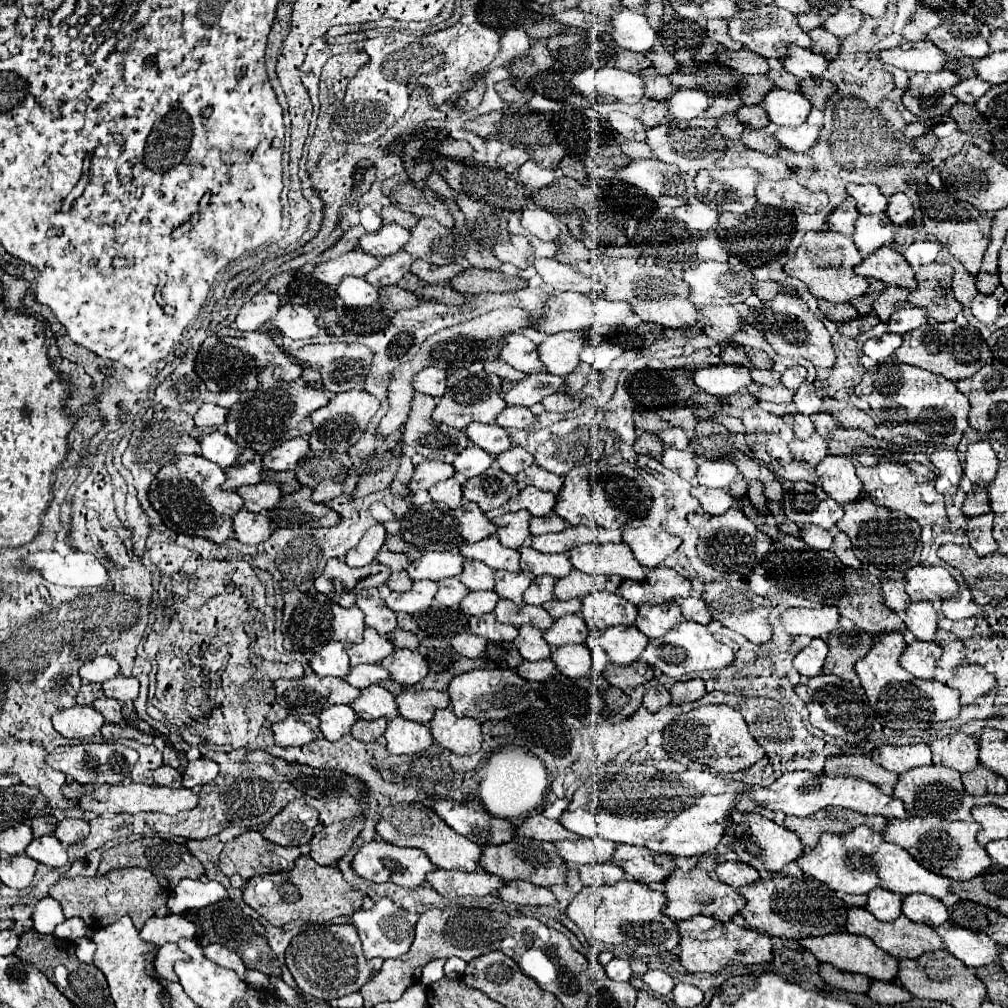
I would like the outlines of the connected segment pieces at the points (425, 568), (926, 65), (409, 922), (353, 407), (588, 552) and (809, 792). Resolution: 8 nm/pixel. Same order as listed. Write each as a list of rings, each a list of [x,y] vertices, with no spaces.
[[[425,551],[421,557],[417,557],[409,563],[407,575],[413,581],[417,581],[417,579],[439,581],[445,577],[457,577],[463,571],[463,561],[465,561],[465,557],[461,553]]]
[[[919,41],[919,43],[901,43],[895,49],[881,51],[879,55],[881,63],[899,67],[909,73],[933,73],[945,67],[947,55],[941,49],[935,49],[931,41]]]
[[[383,899],[379,901],[373,909],[361,909],[355,915],[351,915],[351,923],[357,927],[361,943],[363,943],[363,953],[367,959],[373,957],[381,957],[381,959],[389,959],[389,957],[401,957],[409,951],[413,937],[415,937],[415,923],[417,923],[419,915],[417,913],[409,913],[401,907],[397,907],[391,899]]]
[[[353,389],[353,391],[345,391],[345,393],[335,395],[325,407],[311,413],[313,431],[309,433],[309,449],[311,451],[343,453],[345,449],[351,447],[351,443],[361,439],[361,435],[365,433],[365,429],[377,409],[379,409],[379,405],[377,405],[375,397],[371,397],[363,389]]]
[[[587,543],[569,551],[571,565],[591,575],[621,575],[623,579],[643,581],[645,569],[625,543]]]
[[[793,771],[783,777],[779,777],[771,787],[755,787],[753,795],[759,795],[759,805],[767,805],[771,811],[783,811],[785,815],[797,815],[807,817],[815,811],[835,805],[835,807],[847,807],[855,809],[859,813],[879,813],[887,819],[905,819],[905,807],[901,799],[895,799],[891,795],[885,795],[877,785],[855,779],[855,777],[827,777],[827,775],[813,775],[807,771]]]

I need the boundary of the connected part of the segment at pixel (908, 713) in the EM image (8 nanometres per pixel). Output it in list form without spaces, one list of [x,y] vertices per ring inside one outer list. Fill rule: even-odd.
[[[899,631],[873,637],[871,649],[855,663],[855,671],[861,679],[861,687],[865,689],[867,699],[871,701],[871,709],[875,709],[877,721],[885,727],[885,743],[931,743],[935,737],[943,735],[939,723],[959,715],[959,691],[939,681],[921,681],[919,677],[911,677],[911,673],[903,671],[899,665],[899,653],[903,653],[903,645],[905,641]]]

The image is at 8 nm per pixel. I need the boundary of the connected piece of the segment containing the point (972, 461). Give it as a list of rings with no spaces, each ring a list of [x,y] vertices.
[[[975,441],[967,445],[965,453],[965,475],[973,483],[991,483],[997,473],[997,455],[987,441]]]

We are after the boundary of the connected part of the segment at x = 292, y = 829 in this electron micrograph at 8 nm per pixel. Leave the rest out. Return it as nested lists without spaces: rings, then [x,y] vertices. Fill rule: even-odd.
[[[303,799],[291,801],[287,807],[283,807],[265,827],[263,837],[277,845],[309,845],[319,813],[309,807]]]

